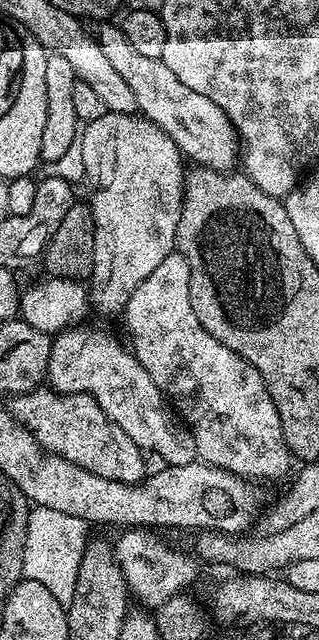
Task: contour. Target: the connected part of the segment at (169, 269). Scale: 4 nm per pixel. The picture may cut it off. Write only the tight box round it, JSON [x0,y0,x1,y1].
[124,253,292,479]

